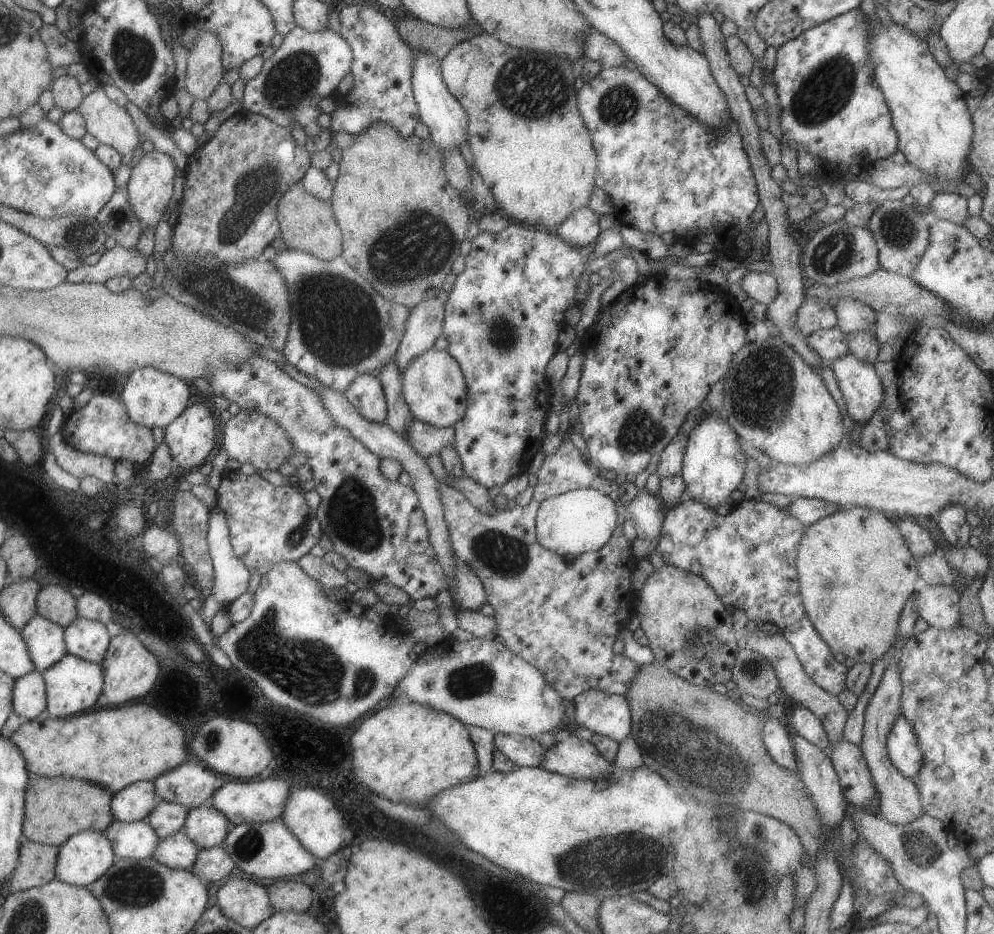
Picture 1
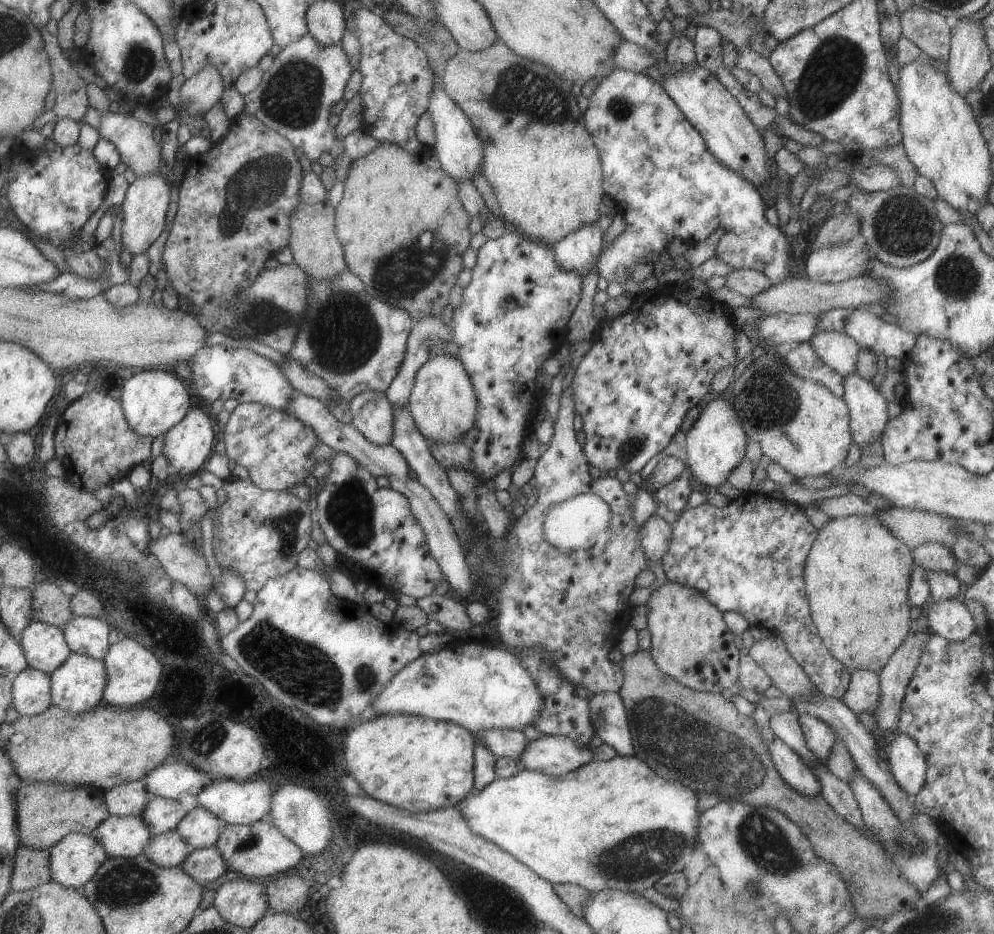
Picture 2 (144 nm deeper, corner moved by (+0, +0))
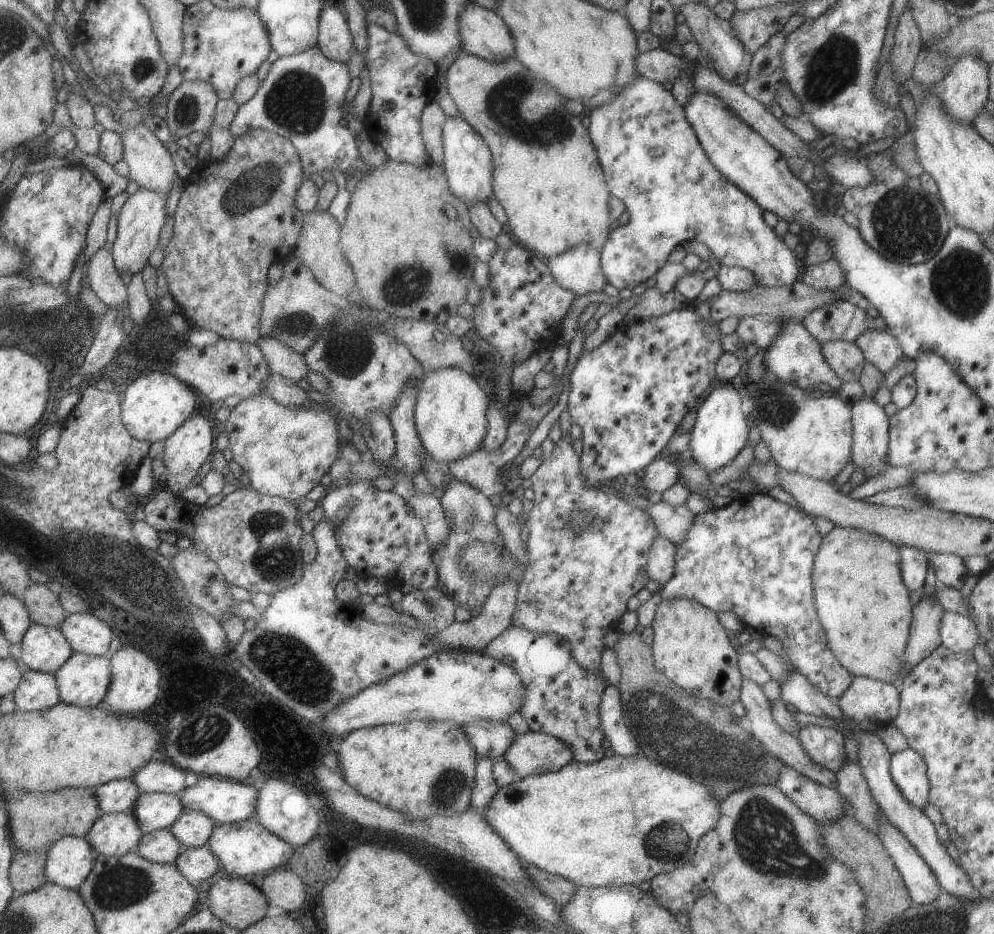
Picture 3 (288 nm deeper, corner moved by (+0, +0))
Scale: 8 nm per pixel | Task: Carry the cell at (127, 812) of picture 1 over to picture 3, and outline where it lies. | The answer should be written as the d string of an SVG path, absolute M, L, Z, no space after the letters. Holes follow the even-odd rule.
M133 780L107 782L103 786L91 788L91 792L97 796L103 814L133 814L135 802L141 796L141 790Z

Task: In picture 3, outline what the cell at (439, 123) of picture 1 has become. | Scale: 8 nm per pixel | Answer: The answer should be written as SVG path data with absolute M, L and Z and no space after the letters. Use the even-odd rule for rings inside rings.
M445 118L445 124L441 128L443 132L443 168L445 178L449 182L449 190L461 198L467 206L473 206L477 202L485 202L487 198L493 198L493 158L487 142L461 118Z

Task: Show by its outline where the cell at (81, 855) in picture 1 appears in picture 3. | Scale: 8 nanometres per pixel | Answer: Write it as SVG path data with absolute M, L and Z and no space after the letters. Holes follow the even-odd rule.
M65 836L57 840L47 852L47 864L45 864L47 884L79 890L79 886L93 870L97 858L99 852L89 846L87 838Z

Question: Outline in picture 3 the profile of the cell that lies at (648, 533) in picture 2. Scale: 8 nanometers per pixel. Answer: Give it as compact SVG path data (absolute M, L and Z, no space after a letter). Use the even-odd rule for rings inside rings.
M655 536L649 548L647 558L647 572L649 578L657 580L659 584L667 584L673 578L673 564L675 564L675 544L665 536Z

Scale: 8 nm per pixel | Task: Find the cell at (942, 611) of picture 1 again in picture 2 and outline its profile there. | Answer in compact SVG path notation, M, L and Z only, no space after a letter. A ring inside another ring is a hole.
M933 598L923 608L927 614L929 632L957 642L975 634L975 622L961 598Z

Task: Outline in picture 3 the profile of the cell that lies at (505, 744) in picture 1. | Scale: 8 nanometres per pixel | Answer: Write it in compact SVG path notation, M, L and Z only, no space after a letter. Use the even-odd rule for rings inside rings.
M473 722L467 726L461 726L463 732L467 734L467 740L471 748L475 750L477 758L491 758L491 760L501 760L505 756L505 750L515 742L517 734L513 732L509 722Z

